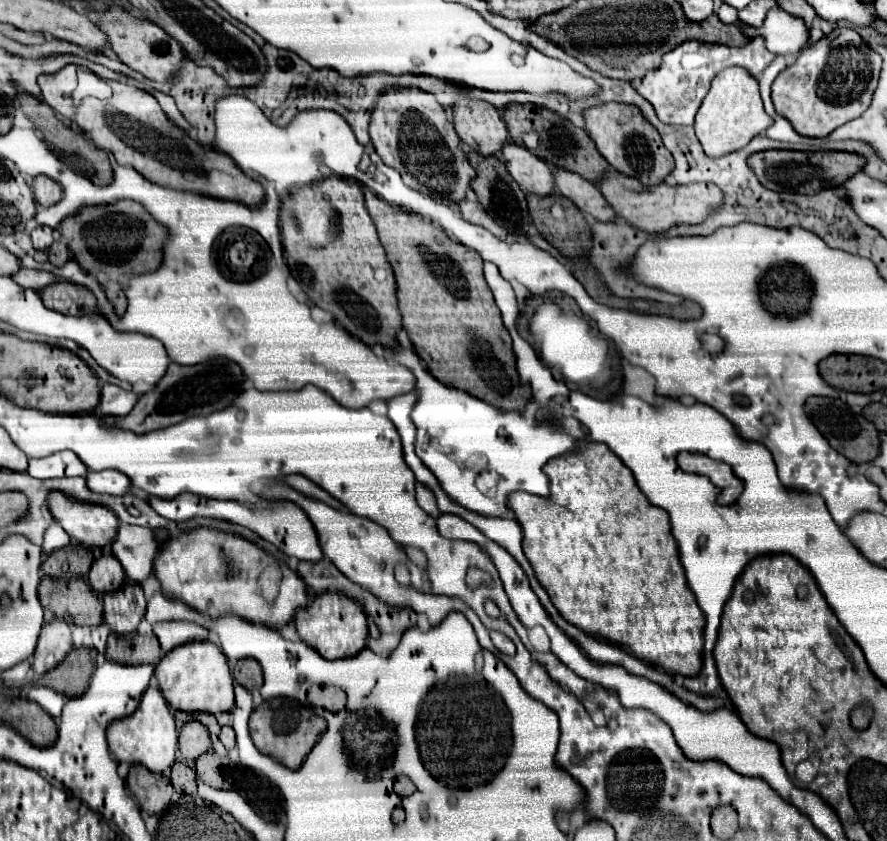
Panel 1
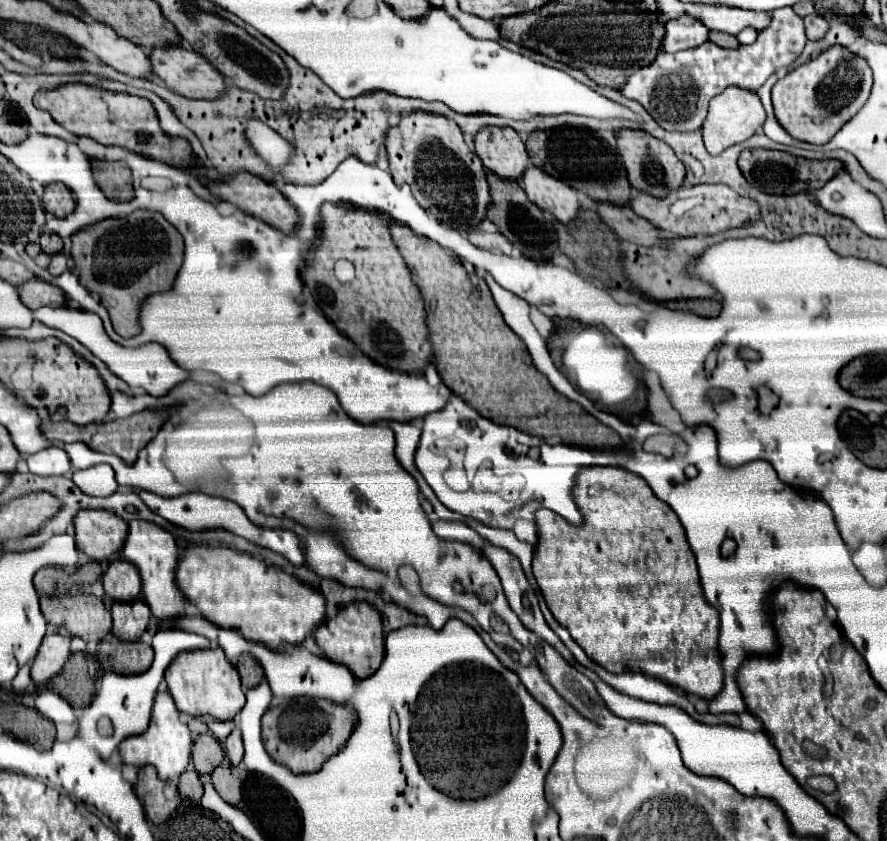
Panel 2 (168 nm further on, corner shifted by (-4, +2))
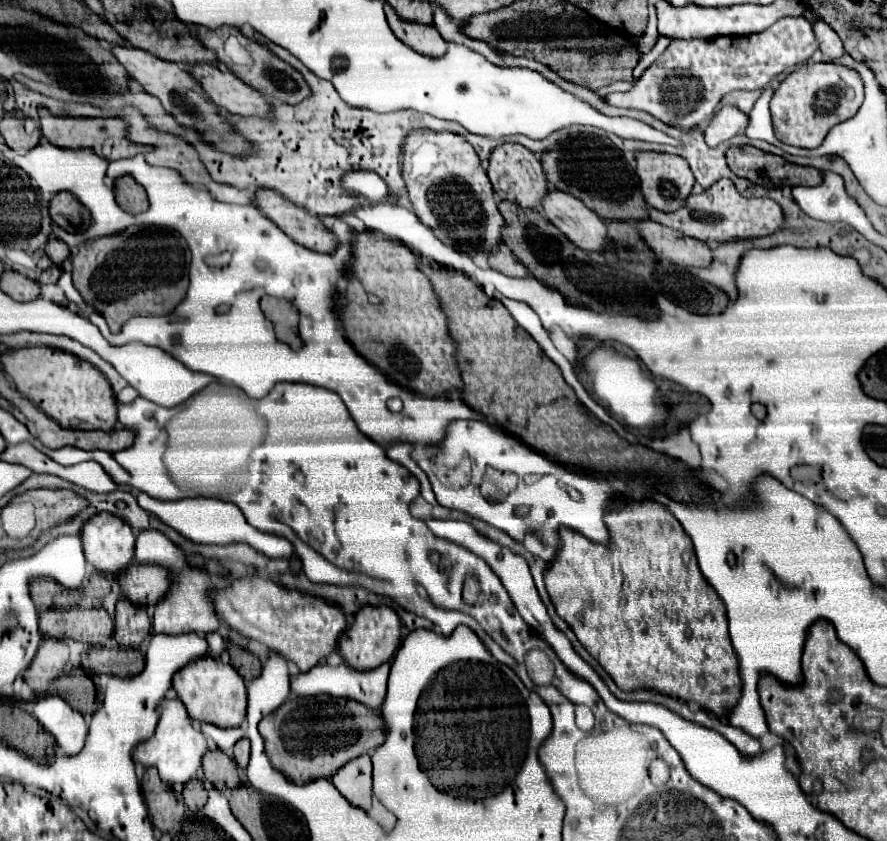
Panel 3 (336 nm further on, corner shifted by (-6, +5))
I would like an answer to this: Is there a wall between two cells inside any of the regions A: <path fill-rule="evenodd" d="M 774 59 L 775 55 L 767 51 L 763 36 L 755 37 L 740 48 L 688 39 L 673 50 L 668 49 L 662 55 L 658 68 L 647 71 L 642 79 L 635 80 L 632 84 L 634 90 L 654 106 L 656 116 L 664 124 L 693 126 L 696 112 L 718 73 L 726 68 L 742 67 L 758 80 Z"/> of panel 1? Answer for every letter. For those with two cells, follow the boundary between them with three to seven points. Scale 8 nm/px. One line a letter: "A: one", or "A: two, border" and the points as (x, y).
A: one

